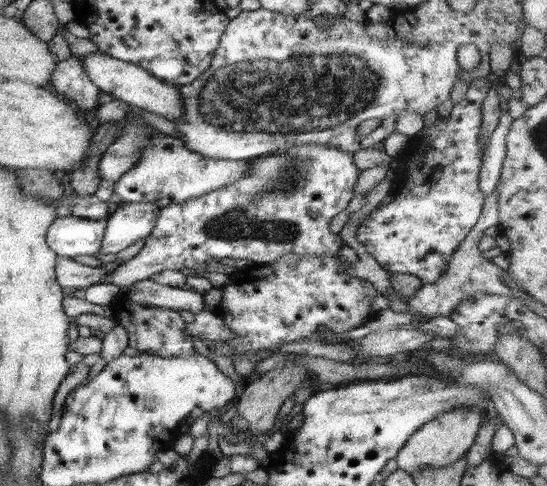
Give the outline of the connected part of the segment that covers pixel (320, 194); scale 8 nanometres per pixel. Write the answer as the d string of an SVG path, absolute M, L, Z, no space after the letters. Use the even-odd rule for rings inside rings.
M293 145L285 149L283 154L253 159L245 176L227 183L225 188L221 186L185 202L159 207L157 222L147 236L143 249L132 260L120 264L101 284L130 287L135 282L150 279L157 272L179 271L183 267L200 269L207 261L221 261L224 258L269 264L289 254L319 256L339 252L343 242L339 234L331 232L329 223L333 216L347 208L355 194L354 188L360 172L353 161L353 155L351 151L327 145Z

